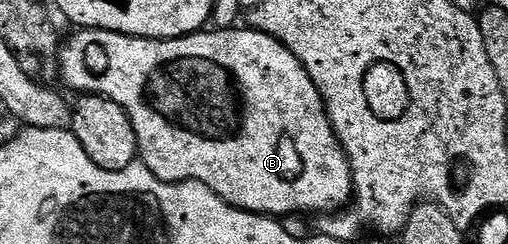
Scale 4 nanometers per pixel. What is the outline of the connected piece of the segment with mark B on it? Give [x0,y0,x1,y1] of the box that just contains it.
[59,29,353,217]

